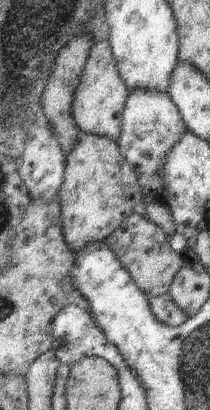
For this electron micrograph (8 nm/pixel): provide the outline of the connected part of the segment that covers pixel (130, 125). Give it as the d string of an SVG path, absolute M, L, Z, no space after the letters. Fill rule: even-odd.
M129 89L116 141L119 154L131 165L141 190L156 195L162 192L162 162L168 150L184 135L186 126L167 93L150 89Z

